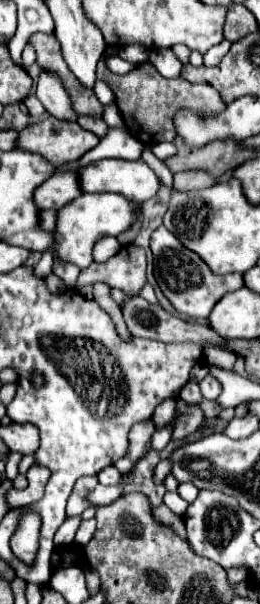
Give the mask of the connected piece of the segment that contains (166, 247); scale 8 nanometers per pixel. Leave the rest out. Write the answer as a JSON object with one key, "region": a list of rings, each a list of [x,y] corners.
{"region":[[[159,226],[151,234],[151,252],[153,252],[153,262],[155,262],[155,278],[157,284],[161,286],[161,292],[165,298],[173,304],[173,308],[189,318],[207,318],[209,312],[213,310],[215,302],[223,298],[225,292],[233,292],[243,286],[243,276],[241,274],[227,274],[227,276],[215,276],[207,264],[191,250],[187,250],[165,226]]]}

